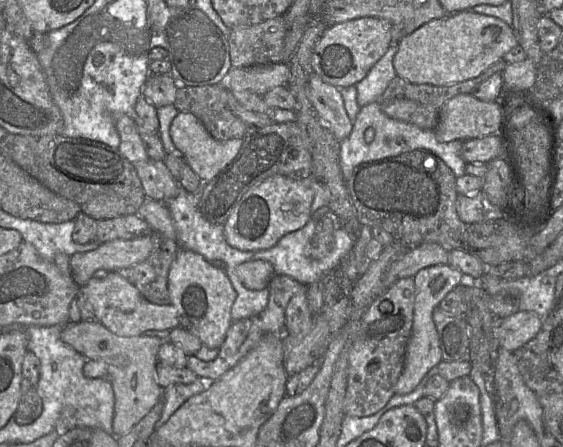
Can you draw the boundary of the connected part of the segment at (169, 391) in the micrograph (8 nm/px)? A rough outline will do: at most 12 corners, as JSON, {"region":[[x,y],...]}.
{"region":[[198,378],[164,390],[164,407],[156,429],[192,396],[215,380]]}

